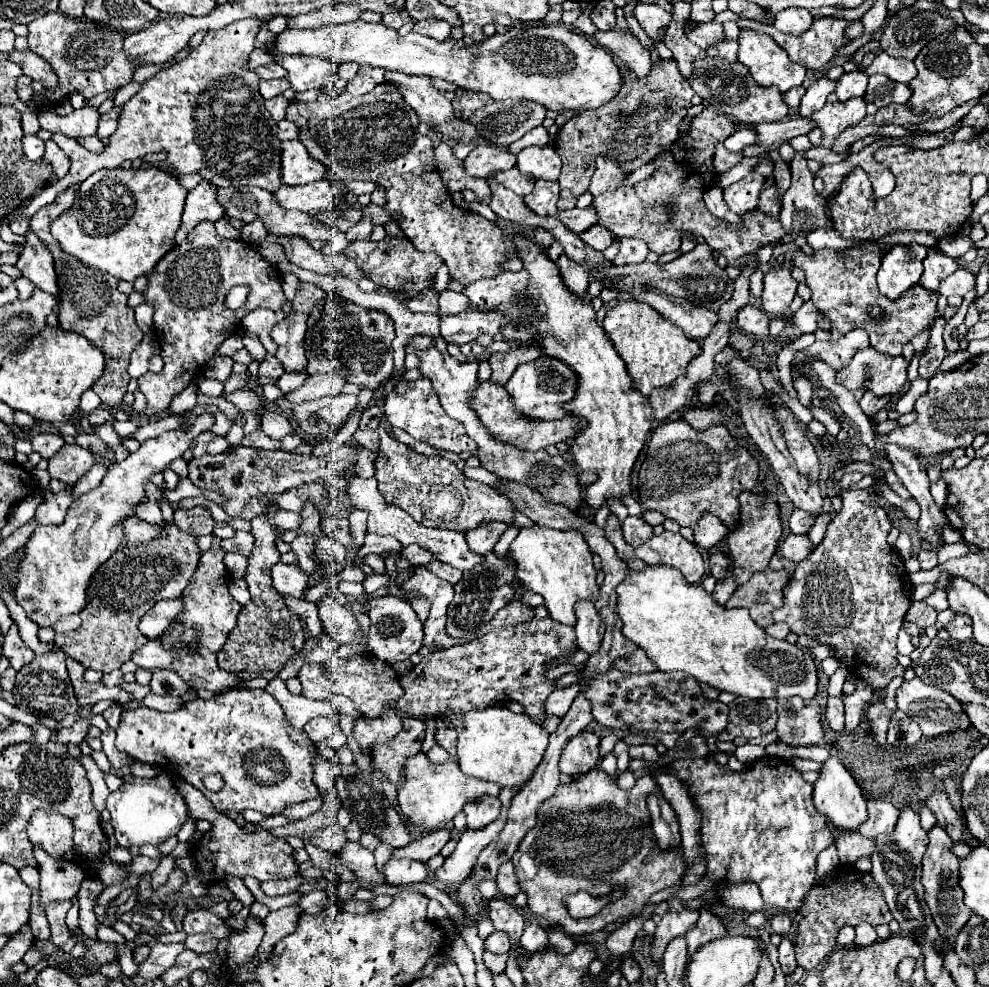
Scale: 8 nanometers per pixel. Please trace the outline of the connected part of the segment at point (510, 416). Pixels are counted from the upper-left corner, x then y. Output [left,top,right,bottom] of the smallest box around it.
[469,381,583,451]

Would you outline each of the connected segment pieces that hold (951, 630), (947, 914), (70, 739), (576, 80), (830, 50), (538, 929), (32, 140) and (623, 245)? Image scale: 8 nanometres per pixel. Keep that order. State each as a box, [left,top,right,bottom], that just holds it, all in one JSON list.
[[943,615,973,641],[921,825,971,943],[51,707,91,745],[269,19,623,113],[737,17,851,69],[521,923,547,953],[23,135,45,161],[615,237,647,265]]

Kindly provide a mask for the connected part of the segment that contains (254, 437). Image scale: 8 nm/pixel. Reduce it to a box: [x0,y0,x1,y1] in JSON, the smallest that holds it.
[243,429,281,451]

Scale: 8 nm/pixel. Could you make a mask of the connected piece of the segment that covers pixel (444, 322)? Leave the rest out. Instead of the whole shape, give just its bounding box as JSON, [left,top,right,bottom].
[439,309,507,345]

